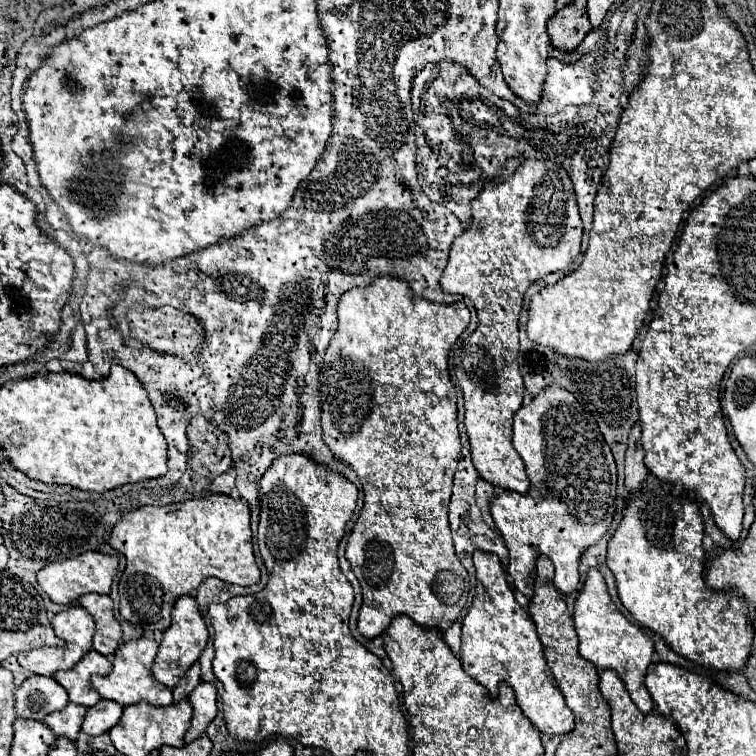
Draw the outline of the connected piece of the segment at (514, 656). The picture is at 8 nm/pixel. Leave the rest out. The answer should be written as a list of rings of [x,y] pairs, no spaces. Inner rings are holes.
[[[476,550],[476,596],[462,622],[462,650],[460,662],[468,676],[488,688],[494,696],[500,682],[506,682],[516,692],[516,702],[524,716],[544,734],[566,734],[574,730],[572,710],[566,706],[564,696],[544,660],[544,650],[530,614],[516,602],[512,588],[506,582],[506,574],[496,554]],[[530,626],[530,628],[528,628]],[[534,628],[534,630],[532,630]]]

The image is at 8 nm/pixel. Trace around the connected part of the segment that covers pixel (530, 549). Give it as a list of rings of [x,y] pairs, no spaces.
[[[546,386],[546,390],[542,390],[542,394],[534,396],[530,400],[528,406],[522,406],[516,414],[514,414],[514,448],[518,450],[518,454],[522,456],[524,460],[524,466],[526,466],[526,474],[528,474],[528,480],[530,480],[530,488],[526,494],[518,494],[518,492],[500,492],[498,496],[492,498],[490,502],[490,512],[492,512],[492,518],[494,518],[494,524],[496,524],[496,530],[500,532],[506,548],[508,548],[508,556],[510,556],[510,564],[508,564],[508,576],[512,580],[512,584],[526,596],[530,598],[534,594],[534,576],[536,576],[536,560],[540,554],[548,556],[556,568],[556,588],[562,592],[562,594],[570,594],[570,592],[576,592],[578,588],[578,582],[580,582],[580,574],[578,574],[578,560],[582,556],[582,552],[590,546],[590,544],[596,544],[608,530],[610,522],[612,522],[612,516],[614,516],[614,510],[616,510],[616,464],[614,464],[614,458],[612,458],[612,452],[610,452],[610,446],[606,444],[604,436],[600,434],[598,430],[598,424],[596,420],[592,418],[592,414],[574,398],[574,394],[570,394],[568,390],[564,390],[562,386]]]

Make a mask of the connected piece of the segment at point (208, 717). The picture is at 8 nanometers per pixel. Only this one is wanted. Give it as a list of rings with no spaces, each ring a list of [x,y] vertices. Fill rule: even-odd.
[[[200,682],[194,692],[188,696],[194,714],[192,714],[192,726],[190,730],[184,734],[184,742],[192,742],[196,738],[200,738],[208,724],[214,720],[216,716],[216,686],[210,682]]]

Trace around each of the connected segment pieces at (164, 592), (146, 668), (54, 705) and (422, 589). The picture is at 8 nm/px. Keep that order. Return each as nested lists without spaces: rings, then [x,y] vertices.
[[[206,494],[204,498],[194,498],[194,500],[186,500],[182,504],[170,504],[170,506],[142,506],[138,510],[132,510],[128,512],[112,530],[112,536],[110,536],[110,546],[118,552],[122,552],[126,556],[126,570],[120,578],[120,584],[118,584],[118,590],[120,590],[120,616],[124,620],[128,620],[130,624],[134,626],[140,626],[140,628],[148,628],[148,630],[166,630],[170,626],[170,612],[172,612],[172,606],[174,602],[180,598],[180,596],[186,596],[186,594],[192,594],[200,584],[202,580],[206,578],[218,578],[222,582],[230,582],[230,584],[240,584],[240,586],[252,586],[260,580],[260,568],[254,560],[254,552],[252,552],[252,532],[250,532],[250,508],[248,504],[238,498],[230,498],[230,496],[224,496],[224,494]]]
[[[138,638],[138,640],[124,642],[114,654],[112,672],[108,676],[94,676],[92,678],[94,690],[102,698],[114,700],[120,706],[138,704],[142,700],[152,704],[152,706],[170,706],[172,704],[172,690],[166,688],[164,684],[156,682],[156,678],[152,676],[152,664],[154,664],[156,652],[158,652],[158,644],[154,640],[148,640],[148,638]]]
[[[30,676],[16,690],[16,712],[20,718],[42,720],[44,716],[66,708],[66,690],[48,676]]]
[[[378,276],[370,286],[366,288],[352,288],[344,292],[338,300],[338,330],[332,336],[324,360],[320,362],[320,408],[322,408],[322,430],[324,430],[324,442],[330,446],[330,450],[344,462],[348,462],[356,474],[360,476],[364,484],[364,510],[360,512],[352,532],[348,534],[348,546],[346,546],[346,560],[352,566],[352,572],[356,574],[360,586],[362,586],[362,608],[358,616],[358,632],[372,640],[380,636],[390,620],[396,614],[410,616],[416,624],[428,626],[428,628],[440,628],[446,630],[454,620],[456,614],[466,606],[468,602],[468,590],[470,590],[470,578],[466,568],[460,564],[454,552],[450,528],[448,528],[448,502],[452,496],[452,476],[460,458],[460,434],[458,434],[458,422],[456,422],[456,388],[450,380],[448,372],[448,354],[452,344],[458,340],[458,336],[466,330],[470,322],[470,310],[464,302],[454,304],[432,304],[428,300],[418,298],[412,294],[410,286],[402,278],[392,276]]]

